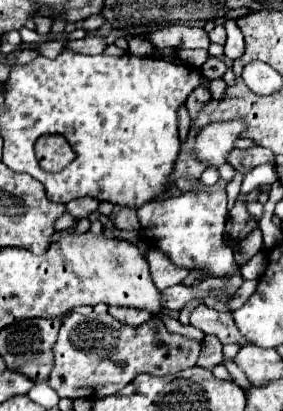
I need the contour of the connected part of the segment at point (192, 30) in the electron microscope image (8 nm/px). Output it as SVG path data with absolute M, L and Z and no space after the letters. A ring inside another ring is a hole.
M169 24L163 28L155 28L147 32L147 40L157 48L207 48L209 36L205 28L185 26L185 24Z

